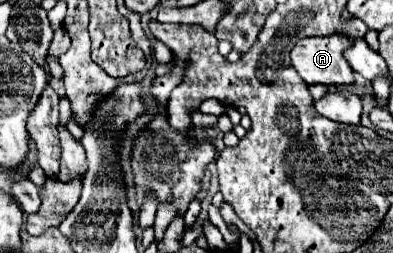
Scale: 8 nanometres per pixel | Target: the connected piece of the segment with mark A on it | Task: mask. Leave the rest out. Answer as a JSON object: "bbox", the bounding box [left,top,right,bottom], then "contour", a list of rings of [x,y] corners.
{"bbox":[290,35,354,85],"contour":[[[348,35],[306,37],[290,53],[292,67],[308,85],[352,85],[354,71],[344,59],[344,51],[354,45]]]}

